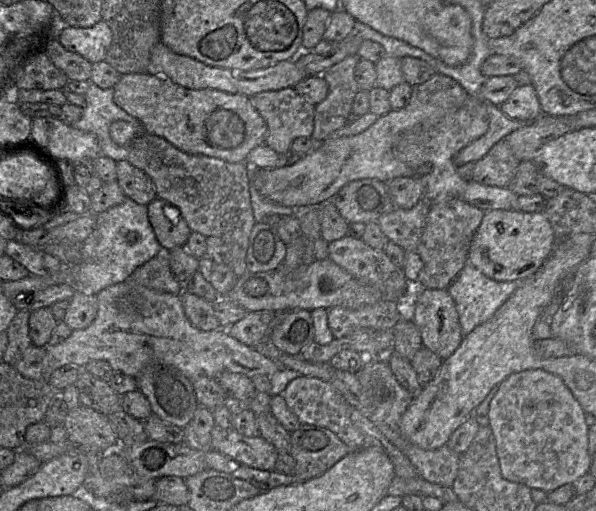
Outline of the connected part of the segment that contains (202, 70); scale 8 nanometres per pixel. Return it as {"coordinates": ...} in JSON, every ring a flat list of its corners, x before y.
{"coordinates":[[161,41,151,50,150,62,146,72,151,75,163,76,188,89,216,89,227,93,242,94,248,97,265,91,281,90,288,87,294,88,301,80,308,77,297,66,294,59,281,61,275,65,256,70,213,67,189,56,177,54,171,51]]}

